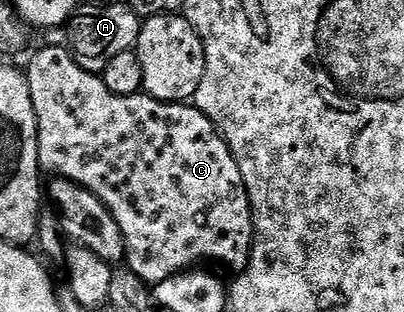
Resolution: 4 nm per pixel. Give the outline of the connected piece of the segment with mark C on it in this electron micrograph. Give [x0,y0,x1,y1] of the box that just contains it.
[25,46,255,285]

